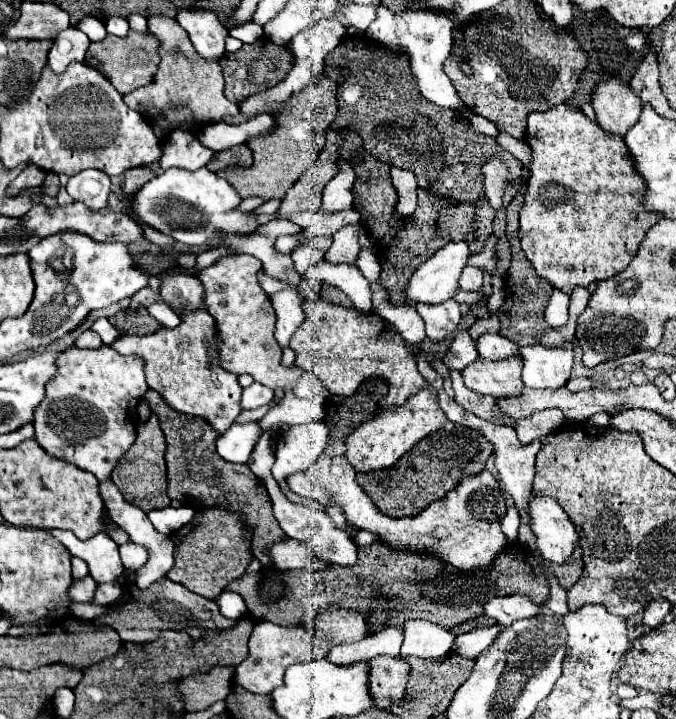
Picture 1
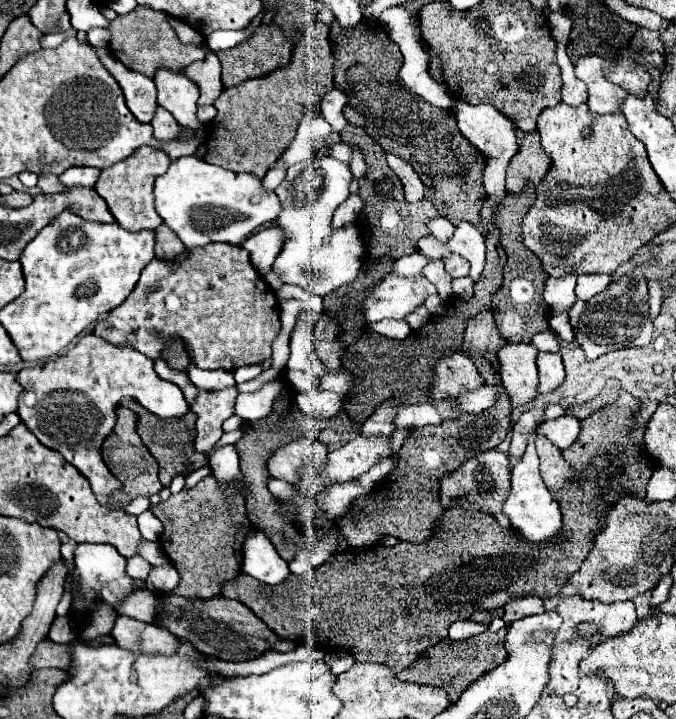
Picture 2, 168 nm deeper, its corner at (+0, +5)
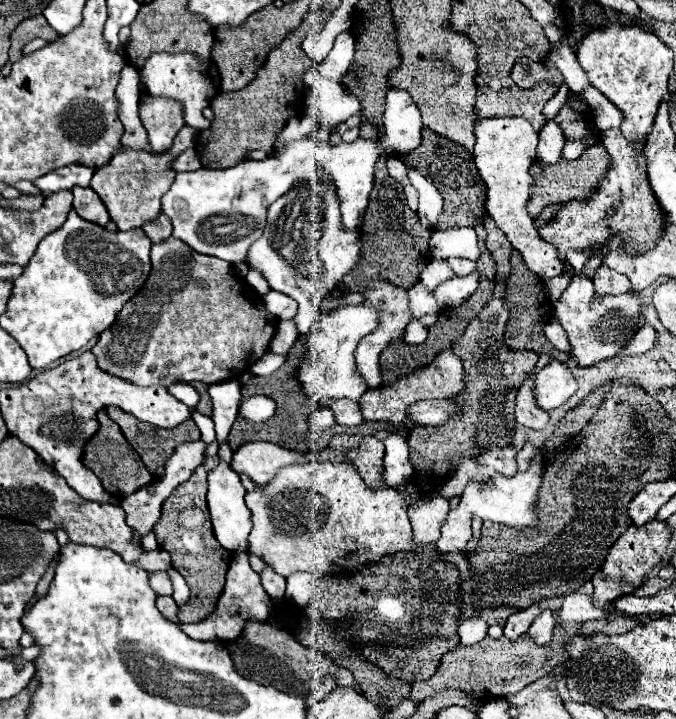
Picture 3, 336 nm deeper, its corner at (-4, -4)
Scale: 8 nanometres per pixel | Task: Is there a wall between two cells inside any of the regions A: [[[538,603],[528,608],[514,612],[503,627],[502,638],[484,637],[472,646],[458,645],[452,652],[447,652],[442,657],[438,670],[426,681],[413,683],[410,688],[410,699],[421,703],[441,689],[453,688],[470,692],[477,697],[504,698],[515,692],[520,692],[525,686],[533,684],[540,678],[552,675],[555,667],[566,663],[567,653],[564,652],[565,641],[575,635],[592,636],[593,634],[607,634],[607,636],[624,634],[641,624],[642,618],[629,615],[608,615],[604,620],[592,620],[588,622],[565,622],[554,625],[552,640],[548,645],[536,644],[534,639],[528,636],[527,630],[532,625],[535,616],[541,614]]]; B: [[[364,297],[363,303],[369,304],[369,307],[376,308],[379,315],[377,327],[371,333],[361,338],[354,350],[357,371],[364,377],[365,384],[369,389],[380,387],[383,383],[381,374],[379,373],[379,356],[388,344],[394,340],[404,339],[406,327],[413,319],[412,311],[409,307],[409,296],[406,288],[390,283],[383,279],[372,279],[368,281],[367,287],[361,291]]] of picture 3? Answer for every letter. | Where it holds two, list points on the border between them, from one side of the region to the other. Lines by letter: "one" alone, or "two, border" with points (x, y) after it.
A: two, border (527, 633), (524, 633), (518, 639), (510, 639), (503, 635)
B: one

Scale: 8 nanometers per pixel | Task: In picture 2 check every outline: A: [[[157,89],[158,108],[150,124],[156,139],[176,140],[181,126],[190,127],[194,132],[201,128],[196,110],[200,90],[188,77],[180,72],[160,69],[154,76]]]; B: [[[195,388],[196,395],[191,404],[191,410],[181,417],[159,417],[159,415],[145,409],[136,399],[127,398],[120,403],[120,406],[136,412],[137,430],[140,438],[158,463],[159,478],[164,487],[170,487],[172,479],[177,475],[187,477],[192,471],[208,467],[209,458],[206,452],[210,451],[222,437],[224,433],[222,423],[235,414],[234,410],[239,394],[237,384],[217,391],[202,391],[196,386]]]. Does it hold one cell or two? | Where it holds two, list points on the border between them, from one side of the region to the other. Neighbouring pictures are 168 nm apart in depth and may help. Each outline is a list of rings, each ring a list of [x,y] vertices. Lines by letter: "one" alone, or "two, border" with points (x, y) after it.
A: two, border (159, 107), (163, 106), (181, 125)
B: two, border (191, 409), (196, 418), (194, 447), (199, 451), (205, 452)

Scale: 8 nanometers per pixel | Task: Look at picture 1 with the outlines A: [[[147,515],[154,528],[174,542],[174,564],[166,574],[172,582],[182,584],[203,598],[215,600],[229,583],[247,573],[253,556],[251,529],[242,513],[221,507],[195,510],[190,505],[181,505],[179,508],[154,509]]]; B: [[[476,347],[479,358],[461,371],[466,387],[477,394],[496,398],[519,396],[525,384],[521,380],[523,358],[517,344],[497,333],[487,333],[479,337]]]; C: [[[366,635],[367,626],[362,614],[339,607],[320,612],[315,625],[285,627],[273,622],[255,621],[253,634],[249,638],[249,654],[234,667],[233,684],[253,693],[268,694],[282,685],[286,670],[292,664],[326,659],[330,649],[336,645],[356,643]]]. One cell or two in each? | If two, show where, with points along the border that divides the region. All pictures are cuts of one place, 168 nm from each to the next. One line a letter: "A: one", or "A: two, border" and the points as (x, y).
A: two, border (195, 510), (191, 518), (178, 527), (170, 536)
B: two, border (479, 357), (493, 360), (520, 357)
C: one

